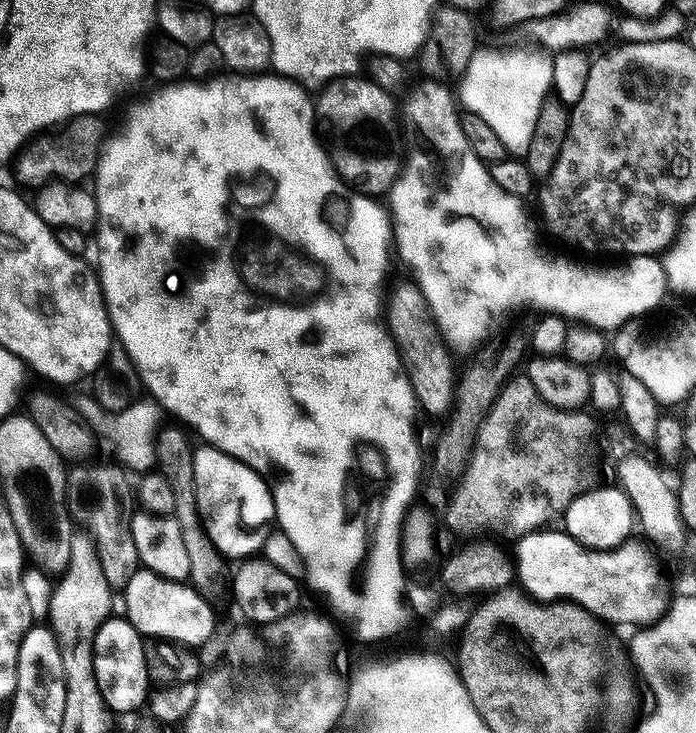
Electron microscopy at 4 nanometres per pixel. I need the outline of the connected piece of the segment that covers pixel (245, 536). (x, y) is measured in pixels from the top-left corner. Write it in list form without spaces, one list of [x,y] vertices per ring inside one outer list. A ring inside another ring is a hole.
[[[200,446],[192,453],[196,510],[210,542],[224,558],[252,558],[263,549],[276,524],[276,507],[269,481],[260,473],[211,446]]]

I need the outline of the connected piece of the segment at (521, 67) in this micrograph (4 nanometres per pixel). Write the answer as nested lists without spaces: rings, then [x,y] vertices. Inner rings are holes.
[[[484,50],[477,51],[475,55],[472,56],[471,62],[467,66],[467,70],[464,72],[464,75],[460,78],[460,92],[458,88],[458,98],[461,102],[461,105],[465,108],[465,111],[472,112],[478,117],[485,120],[485,122],[494,129],[498,138],[502,139],[503,146],[507,153],[510,153],[514,156],[523,156],[527,152],[528,144],[530,138],[533,136],[534,126],[536,126],[536,118],[541,110],[541,106],[546,101],[549,92],[551,91],[552,85],[552,59],[548,56],[543,56],[541,53],[538,53],[534,50],[528,50],[532,52],[484,52]]]

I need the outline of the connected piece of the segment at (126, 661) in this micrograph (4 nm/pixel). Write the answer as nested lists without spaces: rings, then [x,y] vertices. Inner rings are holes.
[[[109,618],[92,640],[92,662],[94,664],[94,678],[98,682],[98,690],[104,699],[104,705],[113,713],[132,712],[135,708],[143,709],[150,696],[150,681],[148,679],[148,652],[144,644],[145,637],[133,626],[127,618]]]

